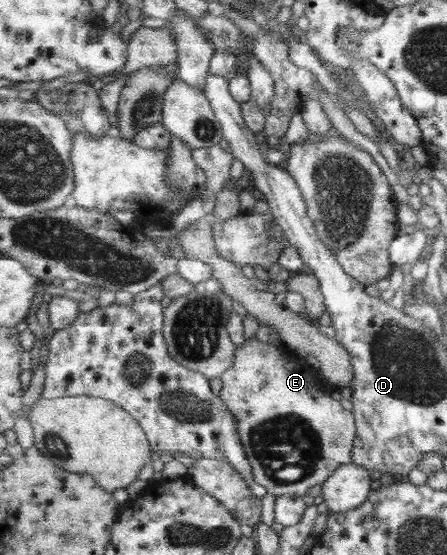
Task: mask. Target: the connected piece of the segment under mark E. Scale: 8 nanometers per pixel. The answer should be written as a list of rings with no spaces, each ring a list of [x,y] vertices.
[[[258,338],[246,339],[246,343],[242,347],[238,347],[235,354],[234,366],[228,369],[221,376],[222,389],[220,391],[220,397],[231,409],[232,414],[236,416],[236,420],[239,421],[239,435],[246,449],[248,458],[251,460],[253,471],[255,472],[255,479],[258,483],[262,484],[270,493],[274,496],[298,496],[308,499],[310,488],[316,486],[316,484],[322,484],[326,482],[343,465],[352,463],[352,450],[354,450],[357,430],[356,430],[356,417],[355,413],[350,408],[342,406],[340,397],[334,392],[334,388],[331,384],[324,379],[321,370],[315,370],[304,357],[300,357],[298,353],[290,351],[284,342],[265,343]]]

